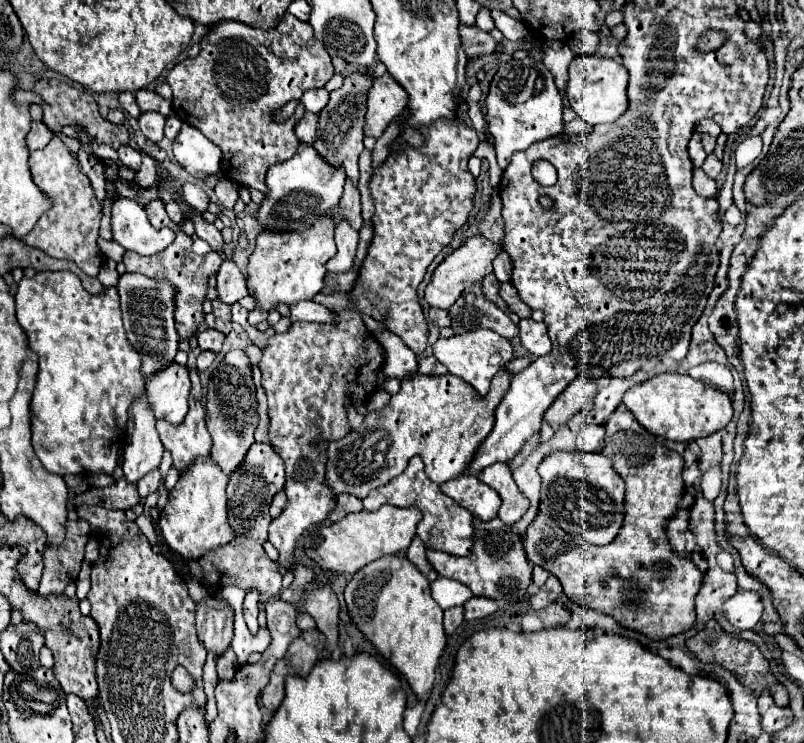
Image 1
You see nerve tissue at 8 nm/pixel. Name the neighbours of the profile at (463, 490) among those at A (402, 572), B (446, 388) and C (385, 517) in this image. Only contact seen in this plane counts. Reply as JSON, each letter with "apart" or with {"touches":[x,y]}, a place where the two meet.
{"A":"apart","B":{"touches":[452,479]},"C":"apart"}

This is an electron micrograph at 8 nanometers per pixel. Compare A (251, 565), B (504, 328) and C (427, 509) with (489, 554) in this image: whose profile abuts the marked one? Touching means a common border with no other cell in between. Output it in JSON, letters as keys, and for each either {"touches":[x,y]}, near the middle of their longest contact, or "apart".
{"A":"apart","B":"apart","C":{"touches":[451,553]}}

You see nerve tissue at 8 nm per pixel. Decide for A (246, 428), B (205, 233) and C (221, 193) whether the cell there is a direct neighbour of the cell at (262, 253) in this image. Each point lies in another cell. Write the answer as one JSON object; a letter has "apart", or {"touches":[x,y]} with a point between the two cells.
{"A":"apart","B":"apart","C":"apart"}

